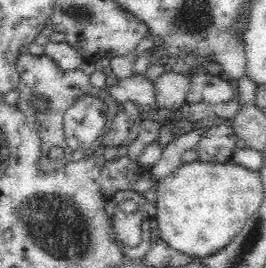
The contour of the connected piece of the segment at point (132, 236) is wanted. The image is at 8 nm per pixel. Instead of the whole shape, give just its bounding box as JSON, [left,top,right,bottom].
[111,199,142,247]

